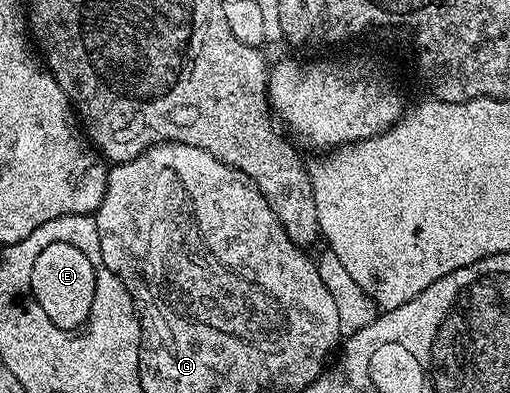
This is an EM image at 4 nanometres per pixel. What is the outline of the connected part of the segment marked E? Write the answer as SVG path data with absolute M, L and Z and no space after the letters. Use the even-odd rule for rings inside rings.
M52 243L49 249L39 252L37 260L33 262L33 283L41 295L37 304L58 329L77 331L79 319L85 315L89 305L93 304L102 268L92 257L87 257L87 253L81 253L78 247L71 247L67 243Z

